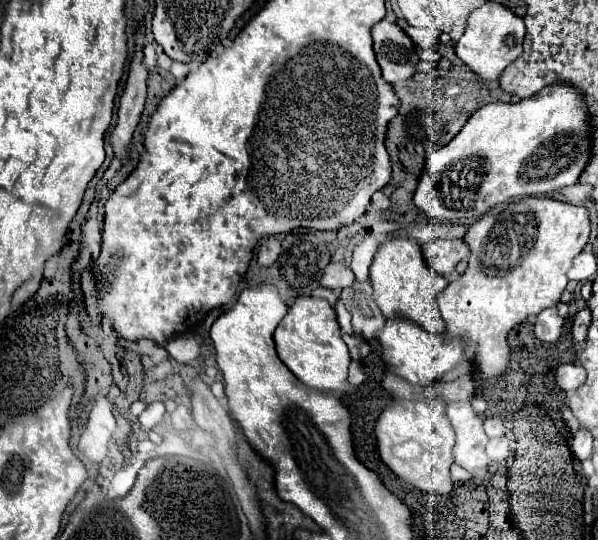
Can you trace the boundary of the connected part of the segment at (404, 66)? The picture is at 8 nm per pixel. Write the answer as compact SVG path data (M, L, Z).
M382 20L372 28L372 38L376 60L382 68L382 76L386 82L394 84L414 74L414 66L420 58L416 54L416 46L398 24Z

